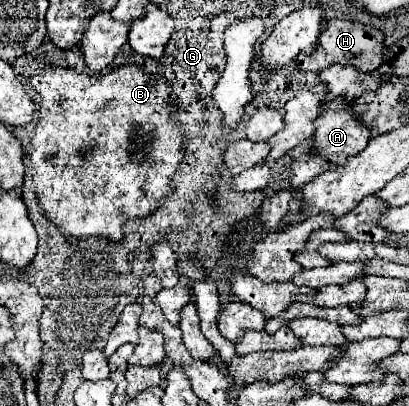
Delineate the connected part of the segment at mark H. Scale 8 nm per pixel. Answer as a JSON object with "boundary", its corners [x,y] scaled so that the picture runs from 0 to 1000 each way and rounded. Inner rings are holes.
{"boundary":[[[807,47],[797,71],[787,76],[787,86],[773,101],[773,121],[763,126],[763,135],[743,135],[733,131],[724,155],[738,175],[787,175],[802,160],[817,155],[836,155],[836,160],[866,160],[875,175],[919,175],[934,155],[939,140],[939,86],[929,71],[910,67],[910,62],[890,62],[875,52],[851,52],[851,47]]]}

